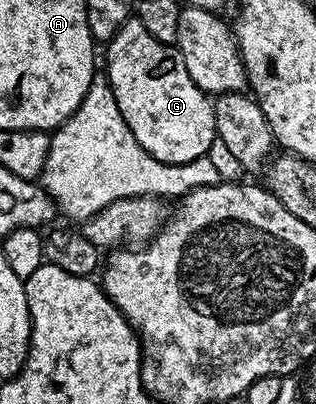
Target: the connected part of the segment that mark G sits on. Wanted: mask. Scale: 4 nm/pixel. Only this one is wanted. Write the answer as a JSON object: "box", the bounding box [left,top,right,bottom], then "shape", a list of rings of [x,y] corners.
{"box":[104,16,216,164],"shape":[[[136,16],[129,17],[119,30],[115,32],[114,37],[105,43],[104,48],[106,48],[106,71],[104,71],[104,77],[106,81],[110,83],[112,92],[116,96],[116,104],[120,108],[120,116],[124,116],[124,120],[128,124],[132,136],[136,136],[138,143],[140,143],[152,157],[166,164],[184,164],[197,158],[207,157],[210,145],[213,144],[216,137],[214,103],[211,95],[204,93],[192,80],[192,76],[188,76],[188,68],[184,68],[184,60],[180,56],[177,48],[169,42],[156,40],[156,36],[152,36],[152,32],[148,32],[148,28],[144,28],[144,24],[140,24],[140,20]]]}

